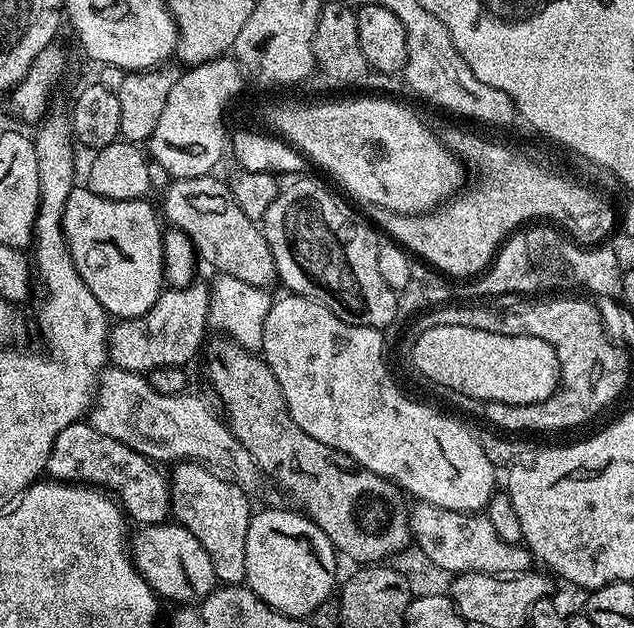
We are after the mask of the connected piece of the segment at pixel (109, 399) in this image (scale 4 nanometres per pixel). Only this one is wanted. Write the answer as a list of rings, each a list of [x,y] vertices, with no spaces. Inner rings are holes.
[[[107,366],[102,369],[102,374],[98,378],[98,390],[88,413],[88,422],[100,434],[111,436],[116,442],[136,450],[141,456],[146,456],[152,461],[170,460],[169,462],[205,464],[235,481],[246,482],[246,479],[256,472],[254,459],[234,437],[229,423],[222,421],[221,424],[217,414],[200,397],[190,395],[160,394],[143,373]]]

